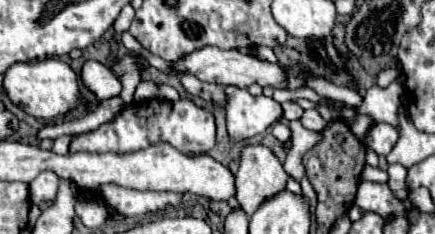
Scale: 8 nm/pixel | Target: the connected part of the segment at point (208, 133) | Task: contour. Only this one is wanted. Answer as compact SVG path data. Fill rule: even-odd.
M150 99L140 105L128 105L114 121L100 125L98 129L78 135L70 143L70 151L94 151L94 153L126 153L126 151L140 151L146 149L158 141L168 141L182 153L206 153L214 145L216 137L216 127L214 127L214 117L210 111L196 107L188 99L180 99L176 103L168 103L162 99Z

